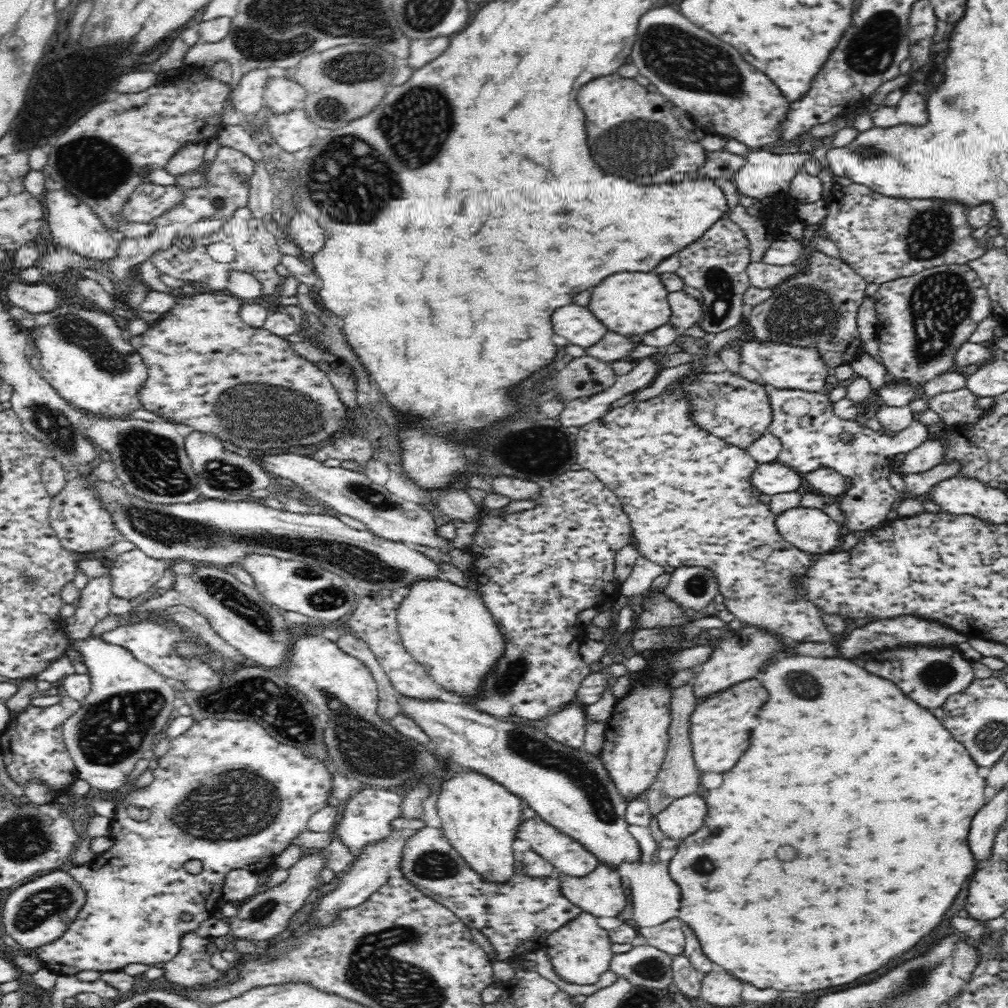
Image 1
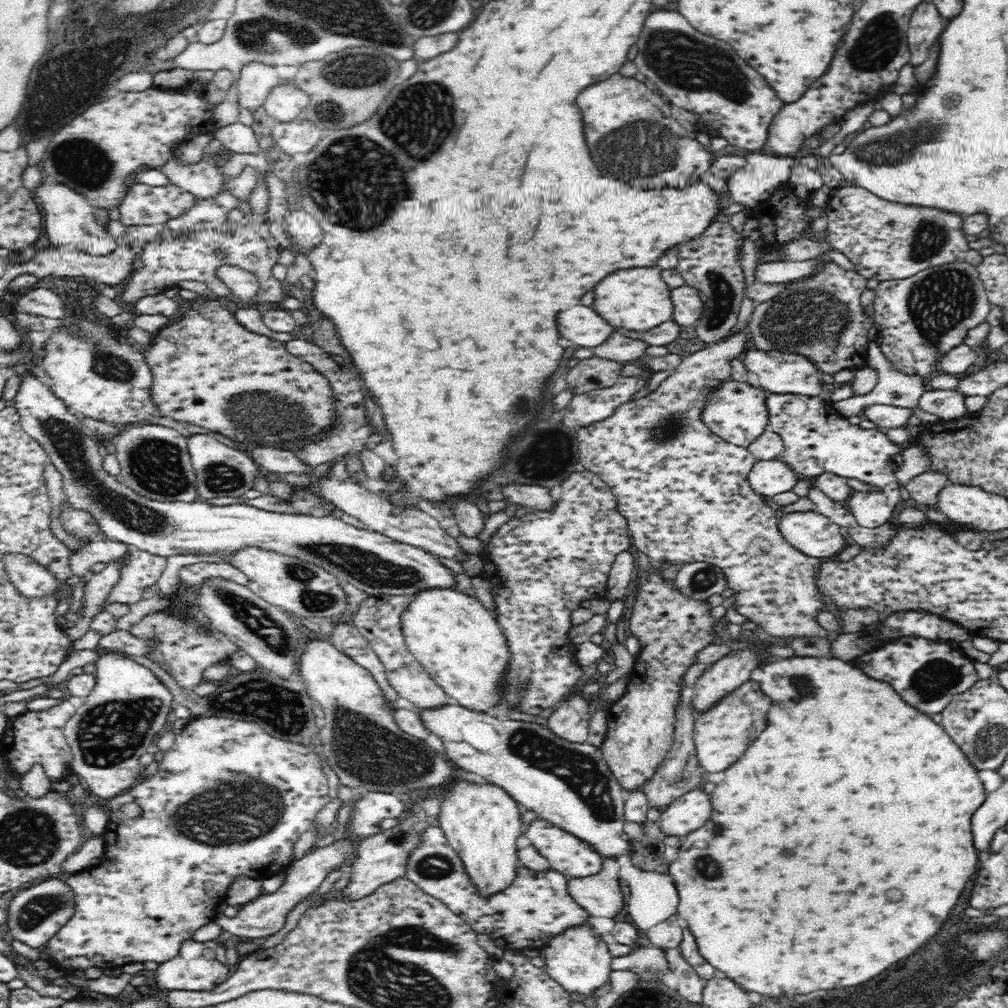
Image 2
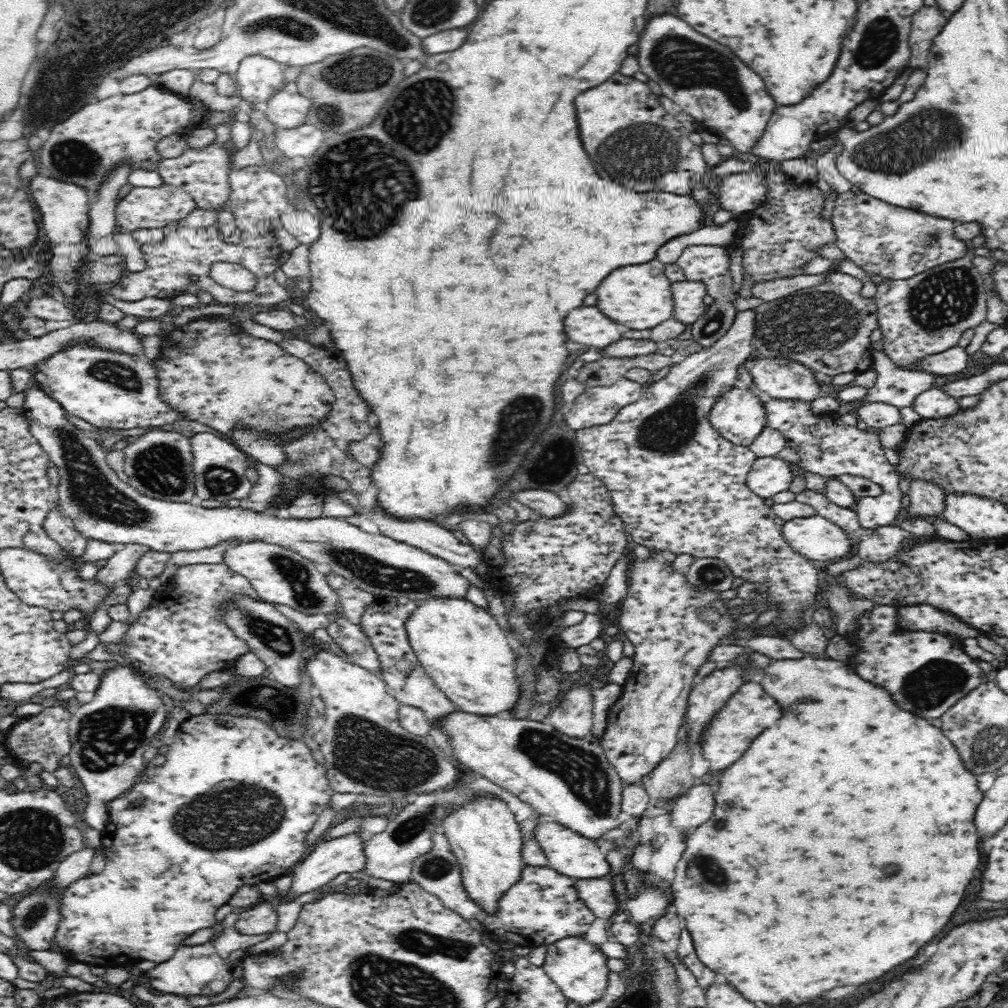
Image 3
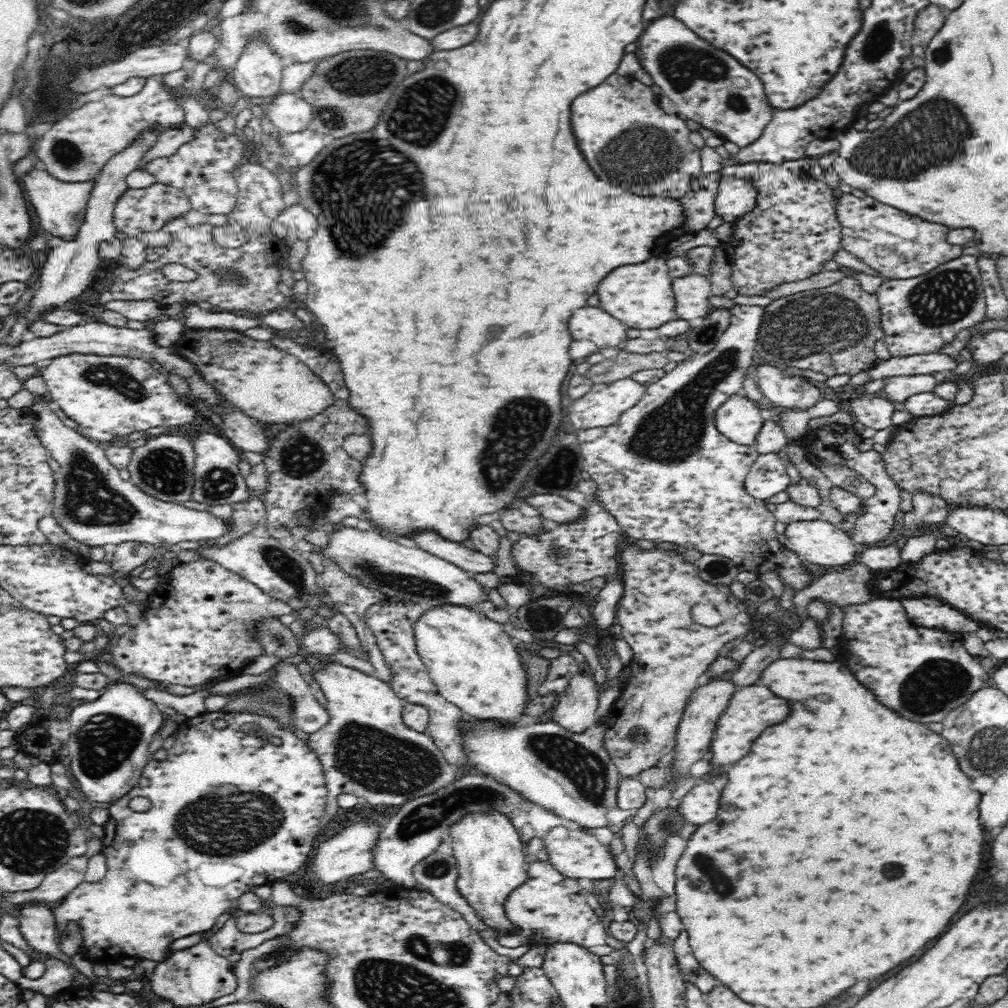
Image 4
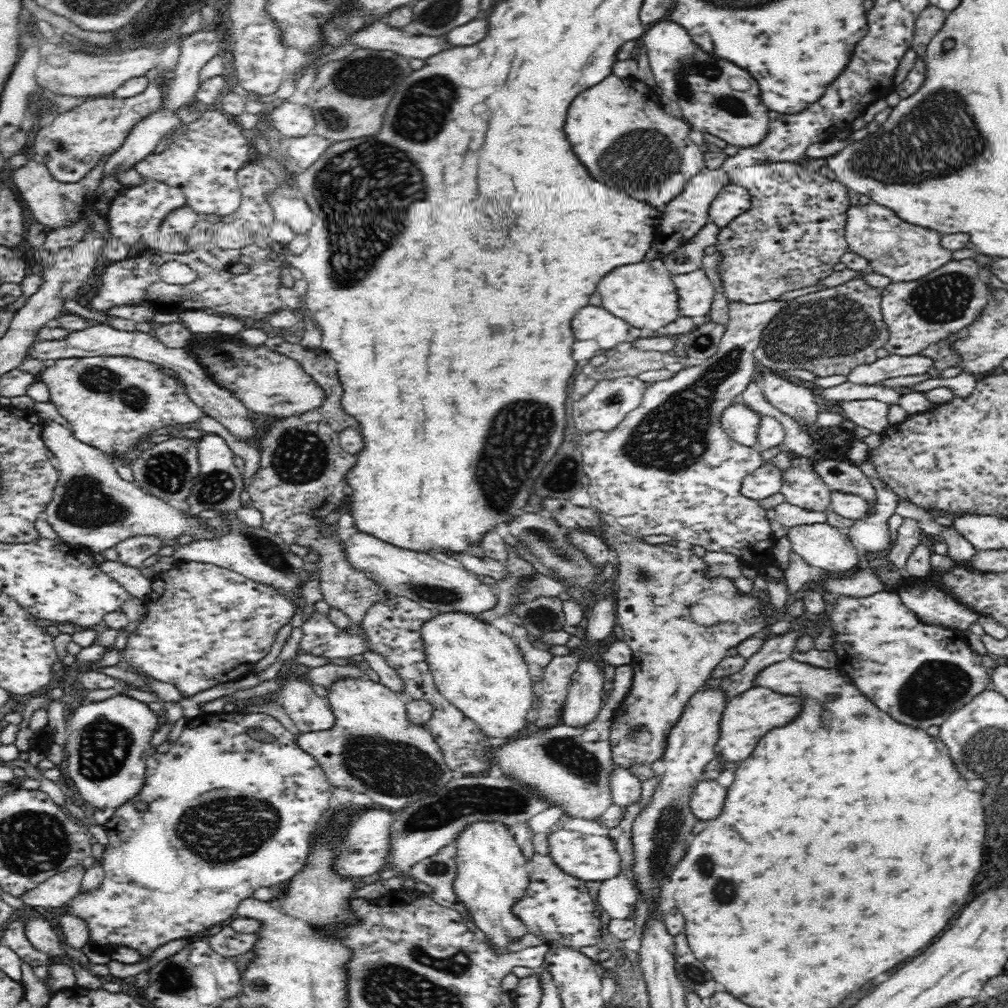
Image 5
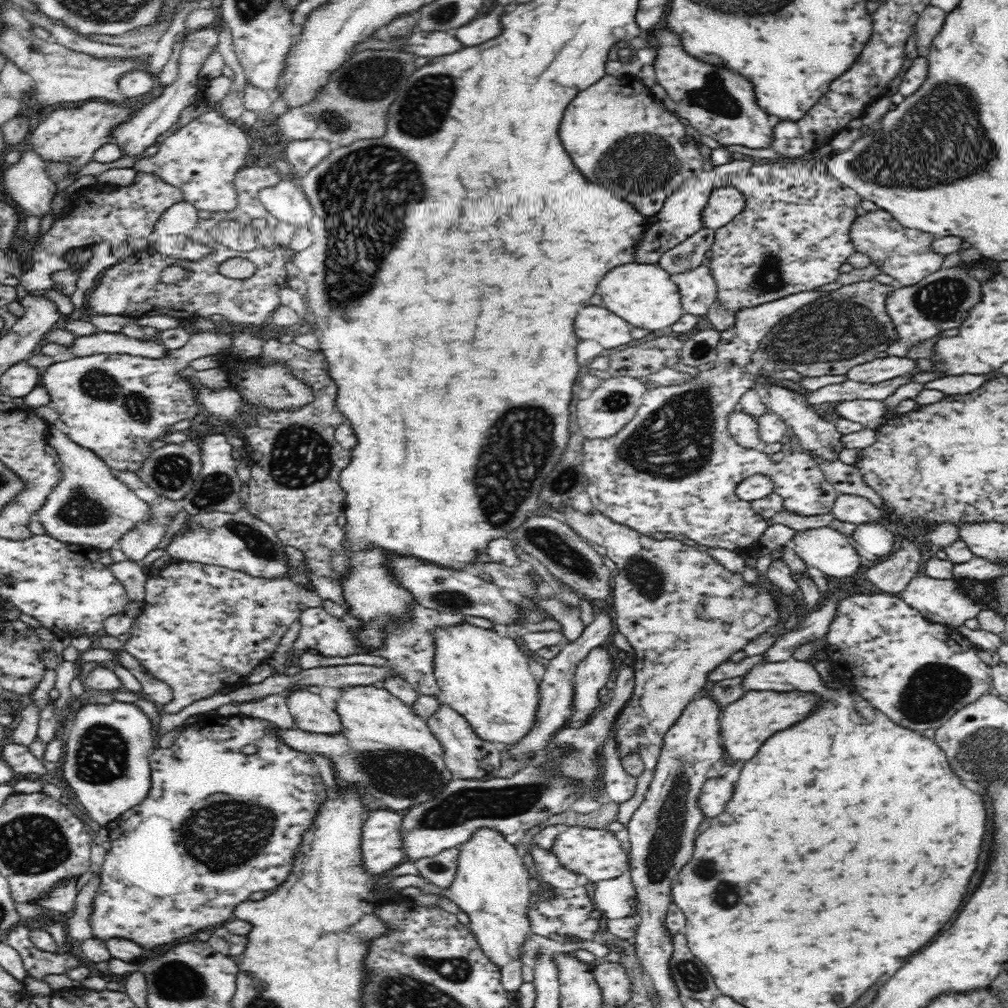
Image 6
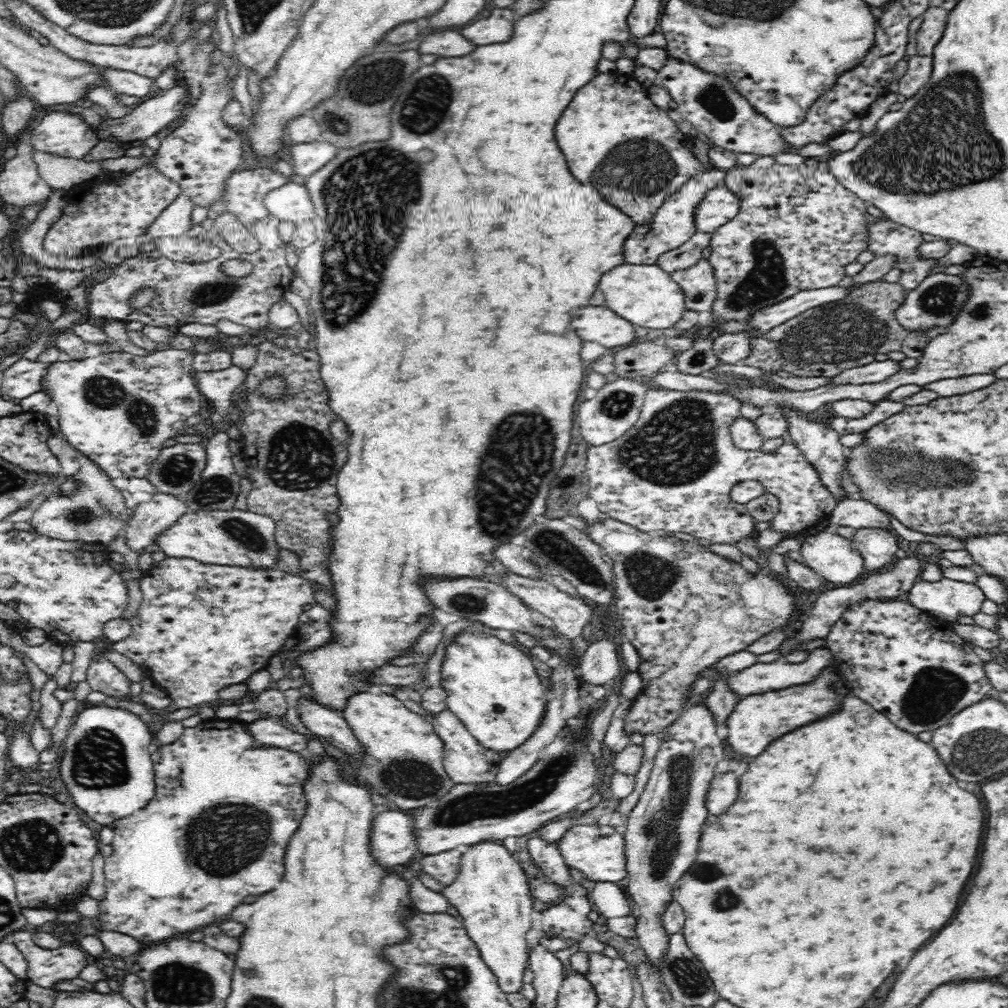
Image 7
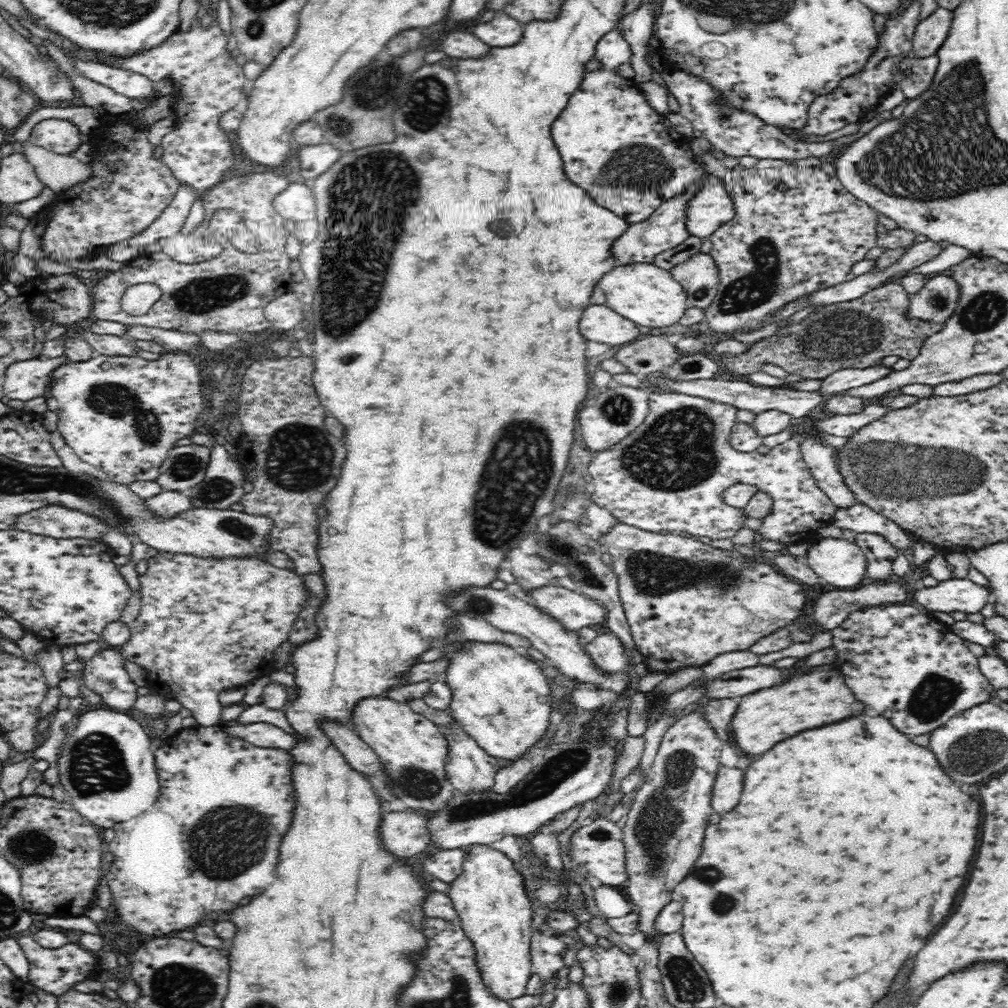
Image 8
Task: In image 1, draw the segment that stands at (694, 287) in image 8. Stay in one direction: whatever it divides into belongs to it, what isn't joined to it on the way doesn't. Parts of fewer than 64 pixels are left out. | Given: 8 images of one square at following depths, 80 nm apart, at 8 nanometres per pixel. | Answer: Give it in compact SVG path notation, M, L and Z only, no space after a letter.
M684 291L671 292L667 296L671 310L669 323L680 328L690 328L702 320L703 310L701 301Z

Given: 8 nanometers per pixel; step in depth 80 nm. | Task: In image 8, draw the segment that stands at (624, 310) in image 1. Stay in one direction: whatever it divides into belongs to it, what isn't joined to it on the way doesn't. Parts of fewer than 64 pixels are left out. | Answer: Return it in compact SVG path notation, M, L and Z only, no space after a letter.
M655 263L618 265L612 272L602 276L598 284L606 294L606 304L637 326L653 329L676 324L687 309L687 296L682 285L674 279L671 271L664 270Z

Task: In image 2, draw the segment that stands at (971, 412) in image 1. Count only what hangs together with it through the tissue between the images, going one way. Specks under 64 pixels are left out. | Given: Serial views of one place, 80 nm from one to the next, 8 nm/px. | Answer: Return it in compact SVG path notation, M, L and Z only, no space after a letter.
M926 390L919 400L919 408L936 414L942 421L962 420L970 414L966 407L968 397L958 390Z

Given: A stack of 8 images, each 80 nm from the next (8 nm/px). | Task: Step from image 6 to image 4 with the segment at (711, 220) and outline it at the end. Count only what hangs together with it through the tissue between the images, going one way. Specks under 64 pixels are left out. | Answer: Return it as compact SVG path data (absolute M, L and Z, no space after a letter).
M722 176L715 198L715 211L725 222L733 222L757 204L758 189L747 178Z

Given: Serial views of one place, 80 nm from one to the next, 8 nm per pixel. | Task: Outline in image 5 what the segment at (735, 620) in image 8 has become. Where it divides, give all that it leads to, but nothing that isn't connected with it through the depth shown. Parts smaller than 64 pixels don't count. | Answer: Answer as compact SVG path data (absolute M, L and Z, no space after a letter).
M543 499L539 506L541 506L541 510L550 512L552 519L566 529L595 528L595 530L599 530L611 550L617 555L616 565L619 567L619 571L616 584L618 584L619 590L616 590L615 603L618 605L618 616L615 624L622 627L622 640L632 649L633 657L630 665L634 671L634 678L626 698L614 710L609 738L611 757L616 766L628 771L634 765L651 765L655 760L663 758L669 732L679 722L681 714L689 703L689 698L706 684L712 670L718 666L718 662L728 654L730 648L736 648L744 640L751 638L752 634L756 634L760 628L764 628L764 616L760 613L759 600L752 595L752 602L746 602L748 614L750 614L748 620L726 622L724 626L716 626L716 628L702 626L694 622L690 615L690 607L701 602L708 594L726 594L726 592L738 594L738 589L732 579L706 577L704 575L706 563L702 557L694 555L692 549L682 550L674 542L658 545L647 544L643 538L636 537L611 521L607 521L597 510L572 505L568 500Z

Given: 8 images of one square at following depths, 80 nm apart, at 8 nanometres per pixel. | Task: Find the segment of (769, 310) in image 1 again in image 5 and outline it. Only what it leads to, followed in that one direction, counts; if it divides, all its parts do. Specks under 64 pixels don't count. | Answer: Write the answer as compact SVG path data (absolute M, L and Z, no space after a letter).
M854 278L852 280L848 280L848 282L844 282L839 284L838 286L823 288L817 290L812 293L808 293L806 296L798 296L796 298L792 298L790 300L786 300L784 302L783 310L780 310L772 321L766 324L766 328L761 334L760 346L755 350L754 356L755 361L762 364L762 366L766 366L772 370L772 372L787 372L789 369L801 369L801 370L809 370L814 372L814 374L819 377L828 377L834 375L842 375L848 377L850 372L854 370L854 368L858 368L860 365L866 364L874 364L876 360L879 360L876 355L876 350L878 348L884 347L886 344L886 340L890 338L890 331L888 331L888 327L886 327L886 323L884 323L884 317L882 317L881 313L881 288L870 287L870 285L866 285L866 281L860 278Z

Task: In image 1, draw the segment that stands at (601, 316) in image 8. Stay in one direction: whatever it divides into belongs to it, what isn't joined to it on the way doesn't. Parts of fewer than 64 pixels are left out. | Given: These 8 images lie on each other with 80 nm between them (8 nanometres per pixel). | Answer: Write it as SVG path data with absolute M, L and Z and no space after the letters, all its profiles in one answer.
M576 304L558 308L552 316L552 326L554 332L564 336L570 344L583 348L596 344L607 332L606 326L588 308Z

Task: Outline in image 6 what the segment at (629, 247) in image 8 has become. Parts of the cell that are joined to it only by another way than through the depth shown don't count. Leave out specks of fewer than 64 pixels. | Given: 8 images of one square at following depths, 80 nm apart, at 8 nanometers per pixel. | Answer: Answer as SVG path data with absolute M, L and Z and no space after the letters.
M744 156L742 160L730 160L726 164L713 167L709 171L700 170L696 176L688 177L674 191L663 204L663 207L654 214L652 224L647 226L645 237L641 240L640 246L636 249L636 261L638 264L652 264L659 262L661 256L671 248L678 246L693 234L696 234L703 226L703 210L708 204L709 196L713 190L726 187L731 184L731 177L738 171L752 168L756 160Z

